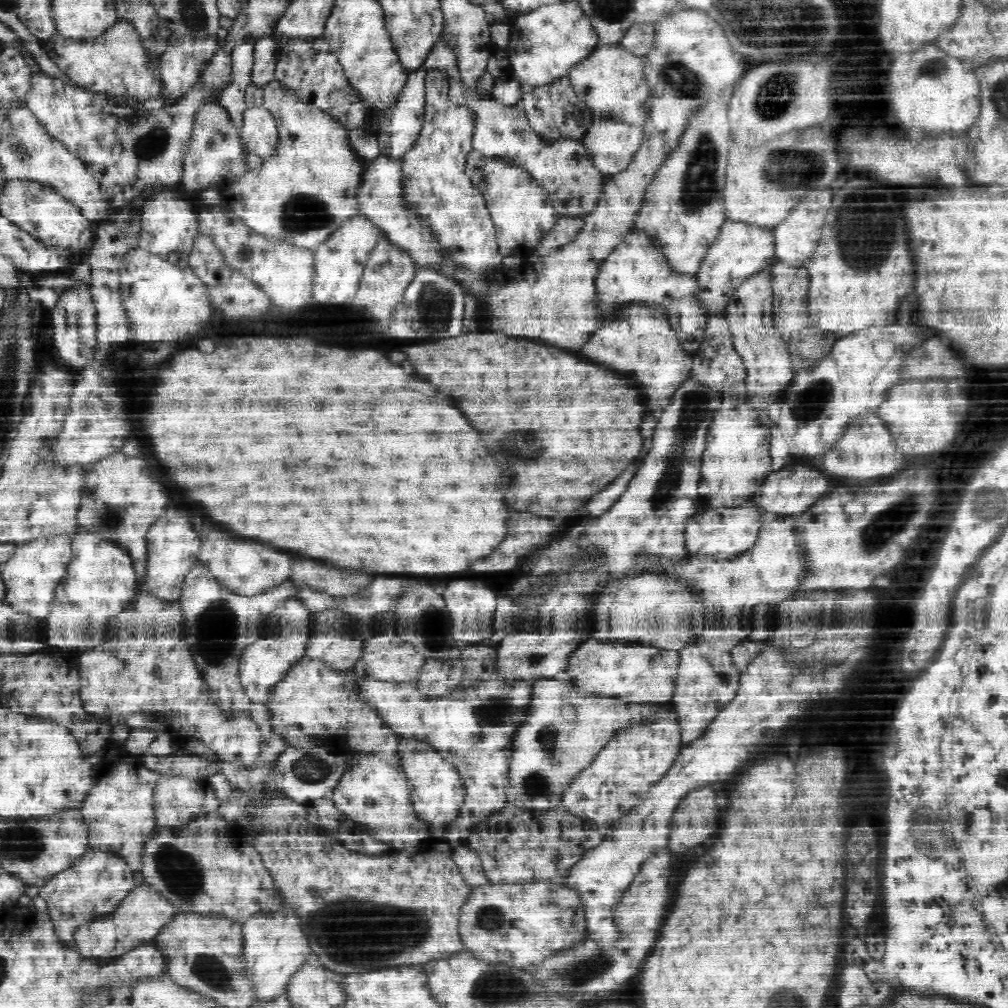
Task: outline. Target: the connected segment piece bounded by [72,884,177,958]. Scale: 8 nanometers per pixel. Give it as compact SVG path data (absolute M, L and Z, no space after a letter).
M142 884L142 886L132 888L128 896L118 902L114 911L102 912L91 920L76 924L72 938L84 956L98 958L120 956L134 945L150 942L162 930L162 926L170 920L174 912L177 912L177 908L174 908L174 904L168 898L158 894L154 886Z

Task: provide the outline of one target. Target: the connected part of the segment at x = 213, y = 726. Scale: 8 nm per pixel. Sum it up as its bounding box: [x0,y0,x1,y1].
[78,644,262,767]

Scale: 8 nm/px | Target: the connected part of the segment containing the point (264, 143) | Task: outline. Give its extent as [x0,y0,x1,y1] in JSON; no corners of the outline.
[240,105,276,158]

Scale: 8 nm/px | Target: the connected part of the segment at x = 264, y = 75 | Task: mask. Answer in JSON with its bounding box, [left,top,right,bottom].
[251,35,280,87]

